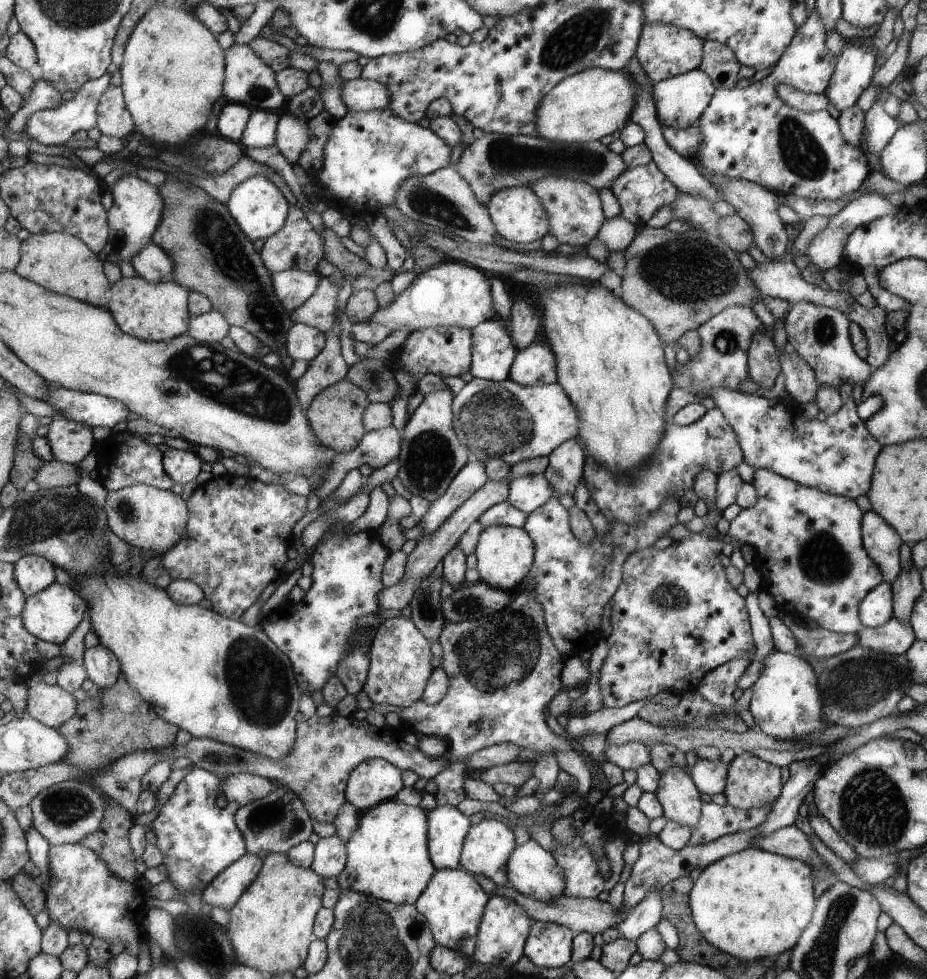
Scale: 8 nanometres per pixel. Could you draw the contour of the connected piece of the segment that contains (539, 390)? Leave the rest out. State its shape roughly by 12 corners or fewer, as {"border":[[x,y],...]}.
{"border":[[474,378],[454,395],[472,460],[511,466],[577,437],[559,383]]}

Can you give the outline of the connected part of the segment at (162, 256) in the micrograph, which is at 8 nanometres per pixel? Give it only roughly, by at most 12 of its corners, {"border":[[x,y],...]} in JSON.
{"border":[[151,242],[131,261],[149,282],[174,280],[176,262]]}

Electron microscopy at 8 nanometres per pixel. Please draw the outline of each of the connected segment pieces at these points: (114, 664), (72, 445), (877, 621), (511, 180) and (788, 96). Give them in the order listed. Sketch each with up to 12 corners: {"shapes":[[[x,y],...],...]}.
{"shapes":[[[101,643],[84,661],[95,689],[122,676],[119,657]],[[53,420],[47,438],[55,459],[83,467],[96,441],[88,424]],[[874,586],[858,604],[861,627],[893,614],[893,587]],[[486,133],[452,167],[487,206],[545,177],[611,190],[626,170],[600,140]],[[776,86],[777,94],[798,111],[827,111],[837,120],[837,110],[824,93],[804,93]]]}

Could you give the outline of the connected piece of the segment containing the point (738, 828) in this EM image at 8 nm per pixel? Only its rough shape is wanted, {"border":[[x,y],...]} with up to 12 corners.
{"border":[[702,803],[689,844],[749,830],[770,806],[748,811]]}

